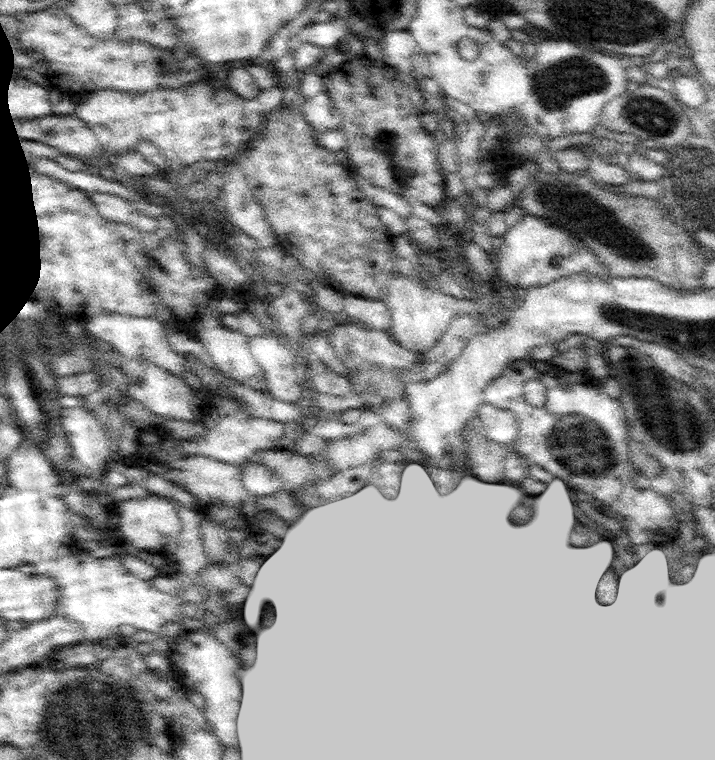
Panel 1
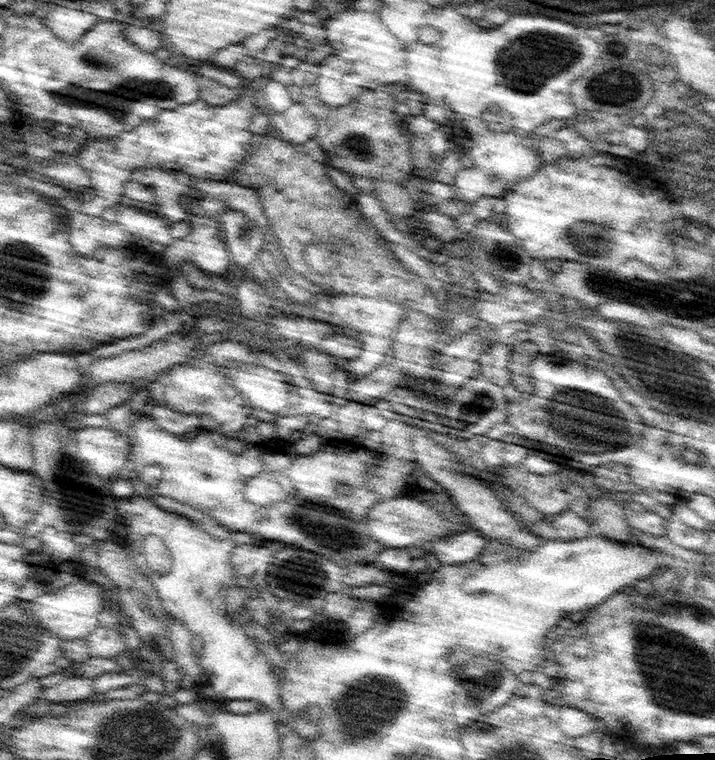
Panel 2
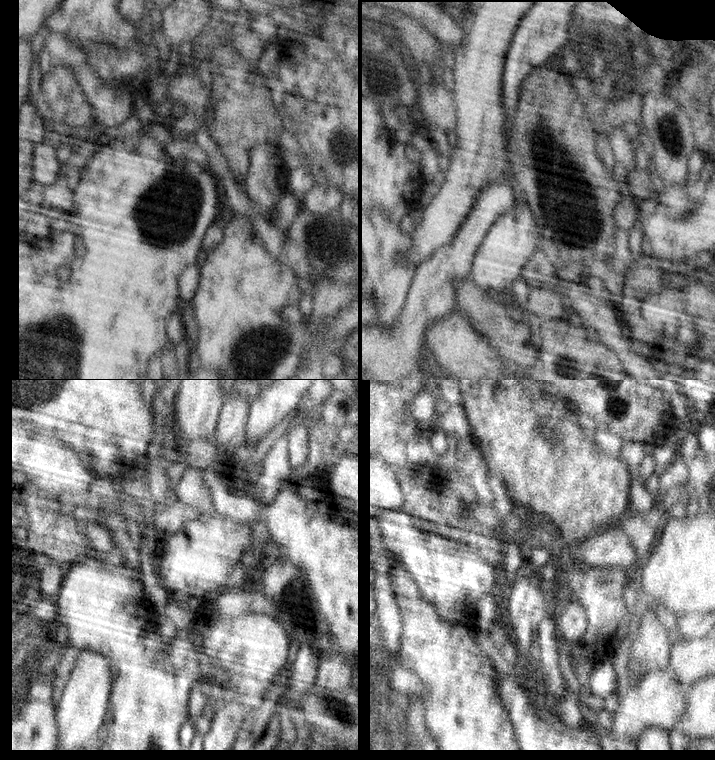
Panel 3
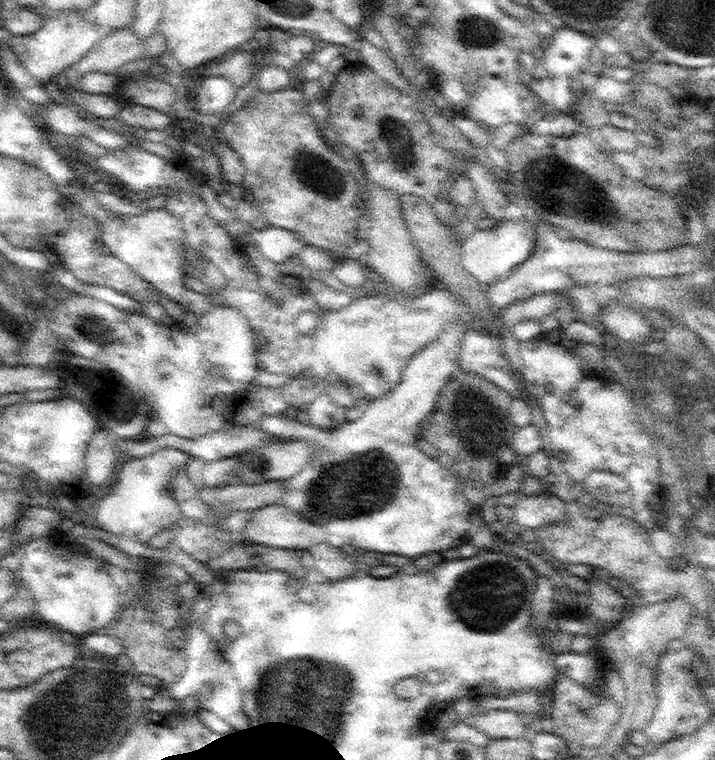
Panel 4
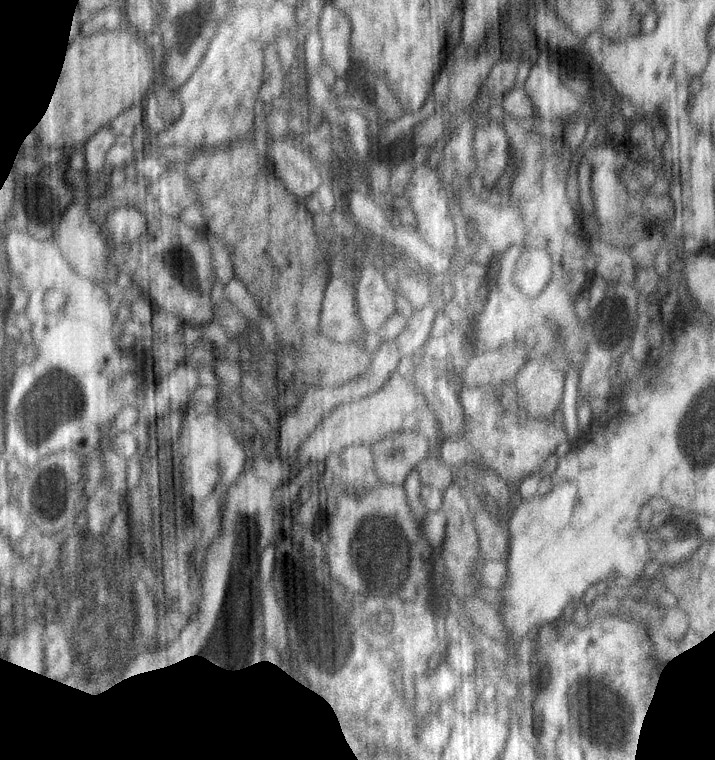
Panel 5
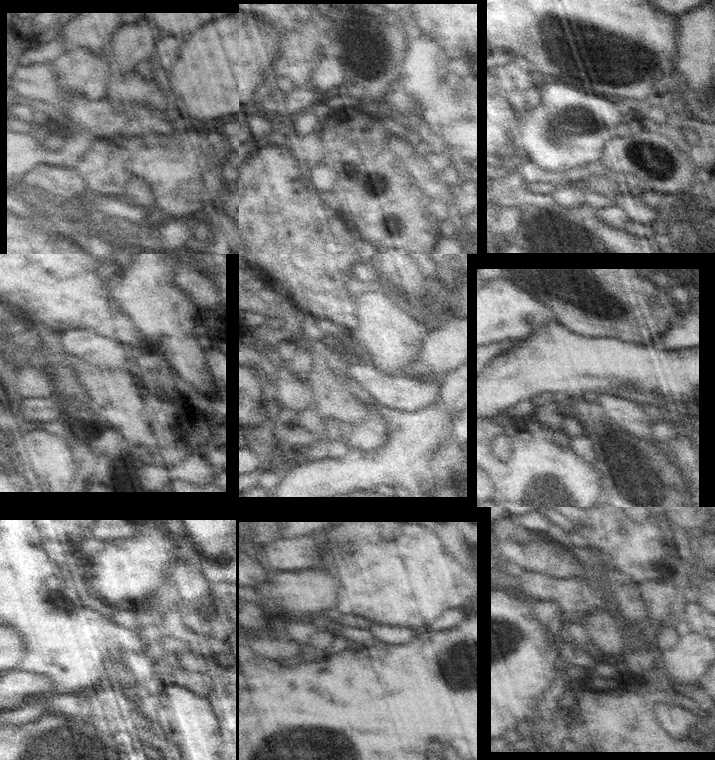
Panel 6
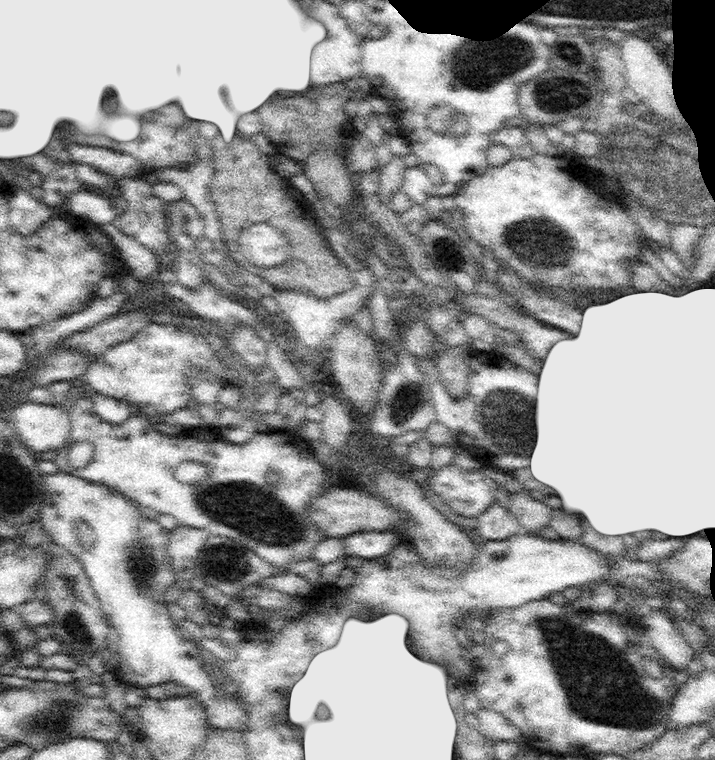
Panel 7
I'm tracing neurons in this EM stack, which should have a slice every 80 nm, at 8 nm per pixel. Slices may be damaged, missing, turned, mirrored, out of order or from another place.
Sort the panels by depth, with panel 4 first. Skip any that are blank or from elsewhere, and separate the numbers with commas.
4, 3, 6, 1, 5, 2, 7

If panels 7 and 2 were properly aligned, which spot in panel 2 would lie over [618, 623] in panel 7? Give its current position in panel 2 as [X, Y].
[696, 614]

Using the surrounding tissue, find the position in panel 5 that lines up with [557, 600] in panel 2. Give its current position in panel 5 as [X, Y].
[561, 577]

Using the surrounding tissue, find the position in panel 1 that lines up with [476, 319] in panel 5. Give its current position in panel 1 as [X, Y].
[327, 447]

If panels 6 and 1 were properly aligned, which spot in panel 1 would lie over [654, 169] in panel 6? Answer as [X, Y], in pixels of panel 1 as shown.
[656, 126]

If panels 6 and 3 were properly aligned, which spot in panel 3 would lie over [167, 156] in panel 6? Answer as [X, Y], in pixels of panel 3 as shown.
[607, 599]

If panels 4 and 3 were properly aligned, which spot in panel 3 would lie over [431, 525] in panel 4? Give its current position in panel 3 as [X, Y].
[228, 275]

